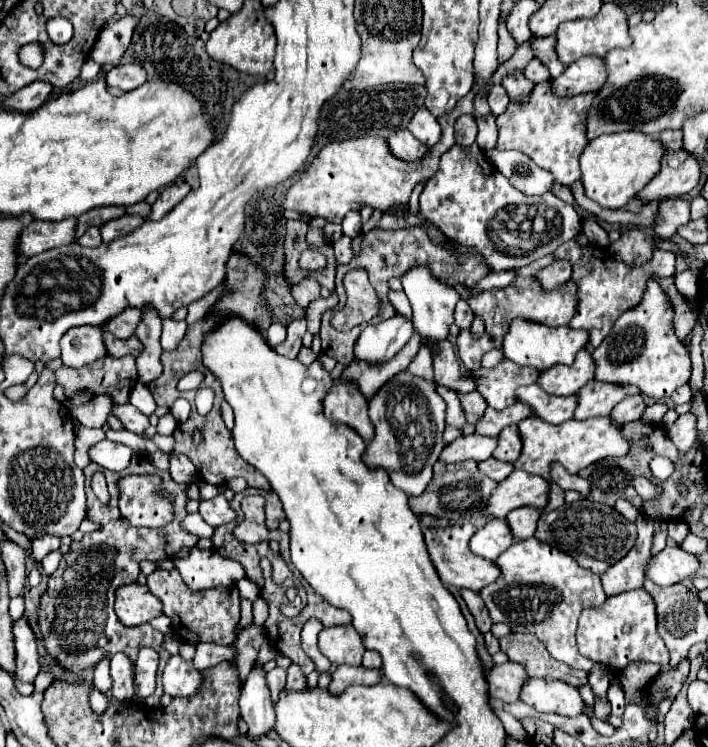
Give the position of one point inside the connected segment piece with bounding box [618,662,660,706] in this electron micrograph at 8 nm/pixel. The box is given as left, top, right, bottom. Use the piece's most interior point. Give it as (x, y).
(633, 677)

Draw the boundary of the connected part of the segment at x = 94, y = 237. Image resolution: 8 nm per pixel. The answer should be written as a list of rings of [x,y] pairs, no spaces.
[[[90,228],[84,236],[78,238],[78,244],[80,246],[86,246],[86,248],[98,248],[102,244],[100,240],[100,230],[98,228]]]

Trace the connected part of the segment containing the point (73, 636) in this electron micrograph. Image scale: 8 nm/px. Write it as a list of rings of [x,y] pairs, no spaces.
[[[134,454],[132,462],[128,466],[128,474],[160,474],[164,480],[164,490],[176,496],[176,508],[174,508],[174,520],[170,526],[164,528],[134,528],[130,526],[118,512],[118,490],[116,480],[124,476],[122,472],[110,472],[104,470],[110,490],[110,502],[104,506],[98,502],[94,492],[90,490],[90,478],[92,474],[100,470],[94,462],[84,468],[86,478],[86,498],[88,498],[88,520],[96,522],[98,528],[90,534],[84,534],[80,542],[74,542],[70,546],[70,552],[64,554],[58,570],[50,576],[48,588],[40,600],[38,606],[38,626],[44,638],[46,652],[68,672],[82,674],[86,670],[92,670],[102,658],[112,660],[114,654],[124,652],[128,654],[130,662],[134,664],[138,658],[140,648],[152,648],[160,654],[160,660],[168,662],[170,654],[162,650],[162,632],[140,632],[138,628],[124,626],[116,614],[114,614],[114,592],[122,584],[136,582],[140,574],[140,562],[142,560],[164,560],[172,558],[182,546],[196,546],[200,540],[196,534],[190,534],[182,528],[182,520],[188,516],[186,502],[190,500],[186,494],[188,484],[178,484],[170,478],[168,472],[158,470],[148,456]]]

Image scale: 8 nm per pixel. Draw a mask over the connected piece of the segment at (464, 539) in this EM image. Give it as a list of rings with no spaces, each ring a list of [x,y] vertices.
[[[464,522],[464,524],[440,528],[440,530],[424,530],[424,538],[426,538],[430,560],[436,566],[436,572],[444,584],[480,592],[484,586],[488,586],[488,582],[494,582],[500,576],[500,568],[492,560],[484,560],[484,558],[472,554],[472,550],[468,550],[468,542],[474,532],[476,532],[476,528],[468,522]]]

